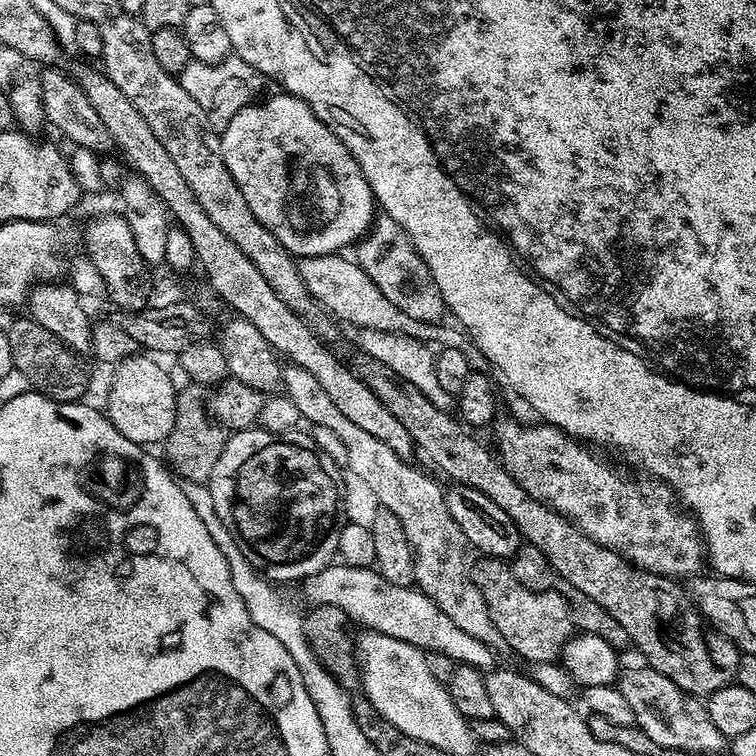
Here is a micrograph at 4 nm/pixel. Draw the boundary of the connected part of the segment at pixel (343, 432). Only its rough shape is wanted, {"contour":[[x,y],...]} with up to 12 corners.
{"contour":[[285,365],[287,399],[325,426],[390,510],[415,587],[488,648],[504,644],[474,586],[470,545],[443,487],[339,410]]}

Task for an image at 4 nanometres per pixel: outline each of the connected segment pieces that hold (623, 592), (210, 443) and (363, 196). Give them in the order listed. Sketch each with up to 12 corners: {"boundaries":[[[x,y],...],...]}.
{"boundaries":[[[358,368],[452,484],[478,490],[658,670],[697,698],[736,679],[675,579],[641,572],[514,482],[449,409]],[[206,392],[176,394],[162,449],[181,481],[207,484],[225,433]],[[287,94],[220,153],[293,257],[343,253],[378,205],[350,150]]]}

